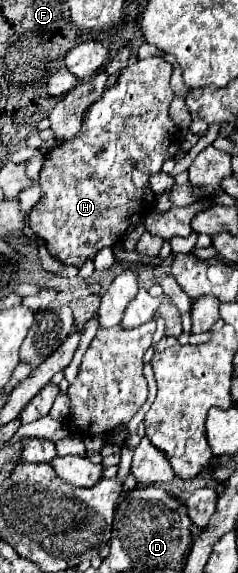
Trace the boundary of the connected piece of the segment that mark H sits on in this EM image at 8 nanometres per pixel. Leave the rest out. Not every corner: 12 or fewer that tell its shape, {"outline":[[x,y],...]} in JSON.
{"outline":[[129,62],[48,152],[31,229],[81,268],[153,212],[171,64]]}

